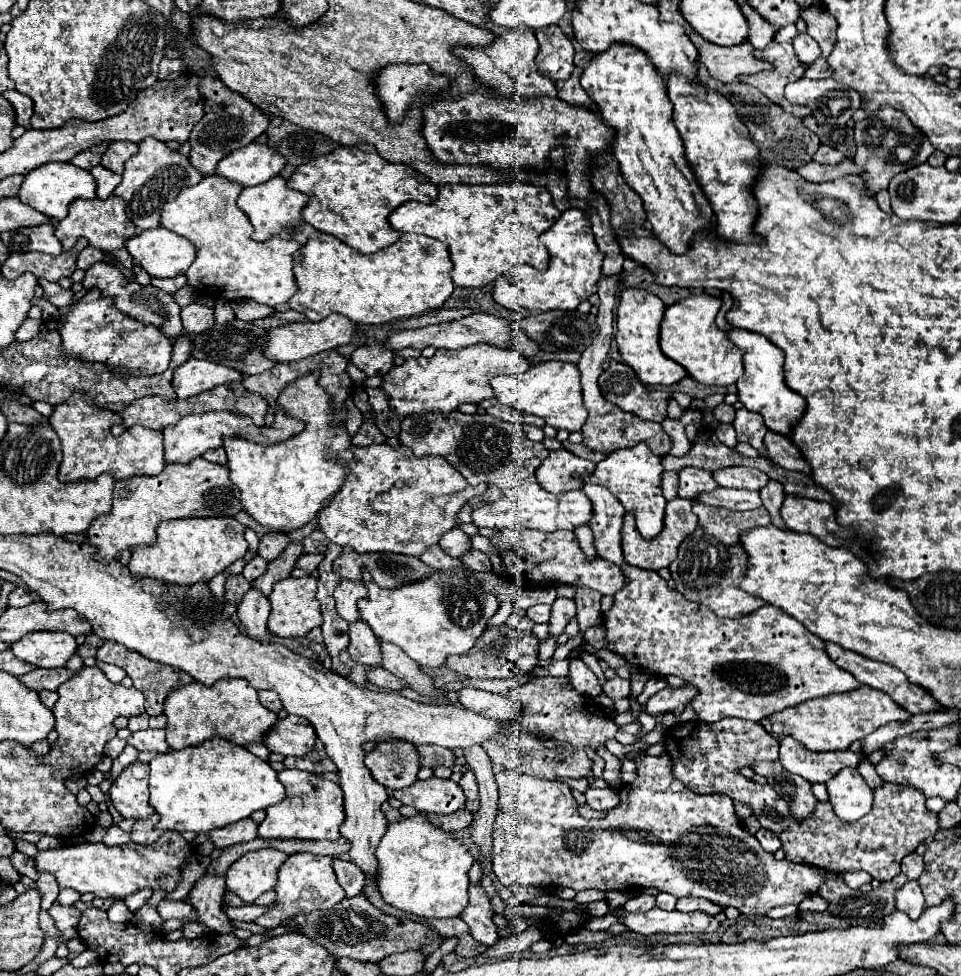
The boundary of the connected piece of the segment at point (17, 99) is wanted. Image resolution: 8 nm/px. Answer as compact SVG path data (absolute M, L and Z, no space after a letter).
M5 91L3 97L13 105L17 125L21 125L25 129L31 129L31 123L29 123L31 115L33 115L33 101L31 101L31 97L27 97L27 95L19 93L19 91Z

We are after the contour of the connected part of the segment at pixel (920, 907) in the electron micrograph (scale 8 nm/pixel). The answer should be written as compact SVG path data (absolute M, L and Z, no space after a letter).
M907 881L897 893L895 893L895 899L897 899L897 909L907 913L909 917L917 919L923 911L925 911L925 899L923 899L923 893L921 893L921 887L917 881Z

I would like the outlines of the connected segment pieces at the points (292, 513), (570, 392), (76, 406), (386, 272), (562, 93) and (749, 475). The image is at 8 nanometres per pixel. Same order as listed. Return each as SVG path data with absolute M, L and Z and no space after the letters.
M319 371L297 377L281 391L277 405L293 419L305 423L305 429L281 443L259 445L243 437L225 437L223 447L229 457L231 481L241 491L243 509L271 531L289 533L309 523L321 509L321 503L335 495L343 481L347 461L351 459L351 435L345 423L333 425L331 395L317 385Z
M543 361L533 365L521 375L501 375L491 381L495 397L499 403L515 407L523 413L543 417L547 425L555 429L581 431L587 419L587 409L583 407L583 391L579 383L579 369L575 363L563 361Z
M75 389L73 395L67 399L73 403L61 403L55 407L53 415L49 417L49 423L53 425L53 429L57 431L59 439L61 439L61 449L63 449L63 463L59 467L59 479L63 483L69 481L79 481L79 479L95 479L101 473L111 473L115 479L125 479L131 475L157 475L163 471L165 467L165 459L163 459L163 431L153 431L141 425L133 425L129 431L125 431L119 437L111 435L111 425L109 425L109 417L105 419L105 409L93 407L83 399L83 391Z
M319 233L293 255L299 291L289 299L289 305L309 321L339 313L353 323L385 325L393 319L441 309L453 293L451 267L447 245L425 235L405 233L395 245L379 253L359 255L337 237Z
M575 67L573 73L571 73L571 77L569 77L569 81L557 81L555 83L557 85L557 97L563 99L563 101L567 101L567 103L571 103L571 105L585 105L585 107L597 111L593 99L585 93L585 89L579 83L581 71L583 71L581 67Z
M725 467L719 471L713 471L713 479L721 487L751 489L751 491L759 491L769 483L769 477L763 471L751 469L751 467Z

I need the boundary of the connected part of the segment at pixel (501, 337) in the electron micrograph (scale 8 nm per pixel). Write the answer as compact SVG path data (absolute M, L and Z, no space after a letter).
M473 313L467 317L461 317L457 321L447 321L447 323L437 323L437 325L429 325L423 329L409 329L409 331L393 331L385 343L387 349L403 349L403 347L413 347L413 349L425 349L429 345L433 347L445 347L445 349L463 349L475 343L487 343L487 345L495 345L495 347L513 347L511 345L511 323L501 319L501 317L493 317L487 313Z

